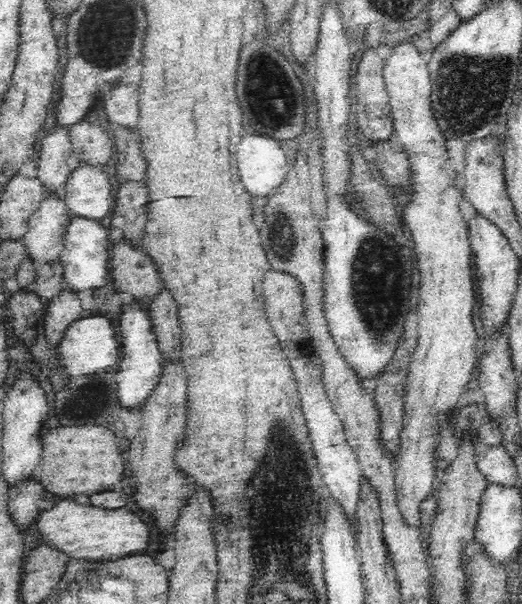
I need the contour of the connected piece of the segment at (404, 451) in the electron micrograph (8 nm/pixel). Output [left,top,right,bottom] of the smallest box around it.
[356,41,478,530]

